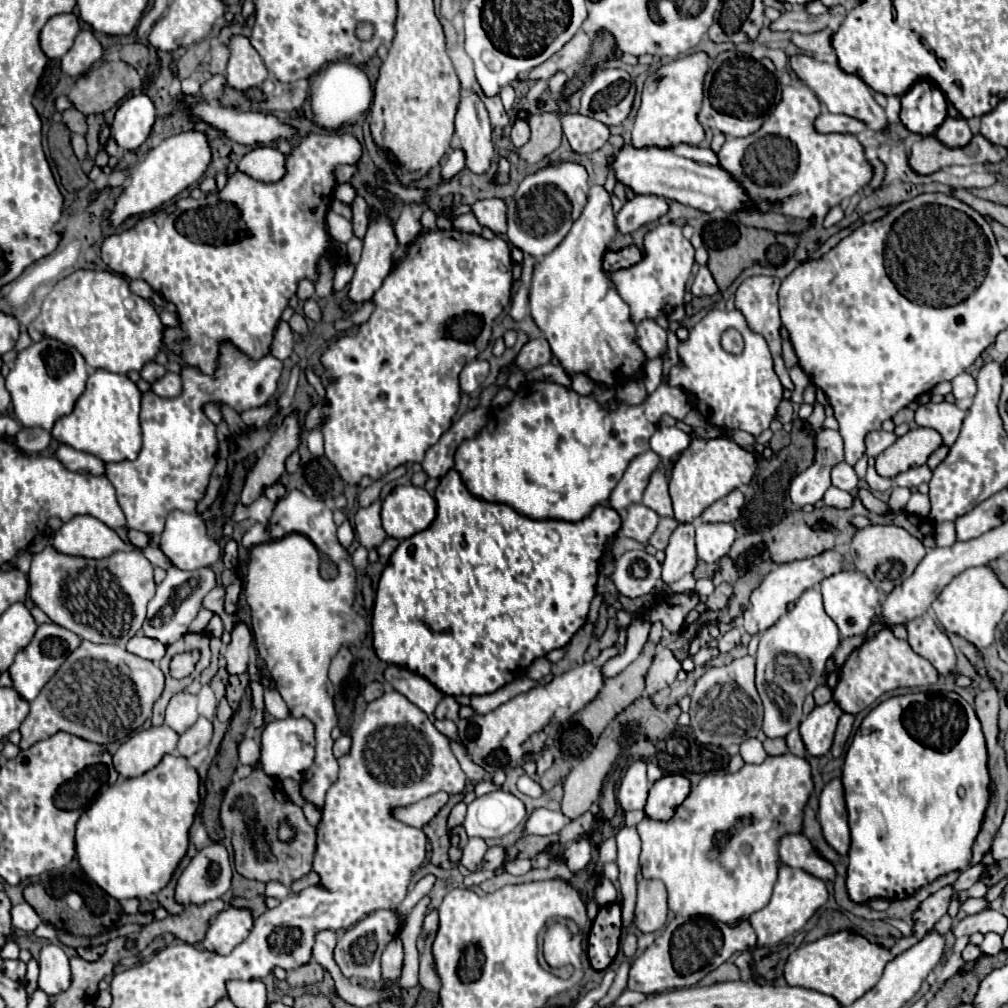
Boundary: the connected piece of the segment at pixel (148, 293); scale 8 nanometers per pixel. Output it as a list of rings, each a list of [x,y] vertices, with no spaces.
[[[132,280],[131,290],[138,296],[150,300],[154,294],[153,289],[143,280]]]

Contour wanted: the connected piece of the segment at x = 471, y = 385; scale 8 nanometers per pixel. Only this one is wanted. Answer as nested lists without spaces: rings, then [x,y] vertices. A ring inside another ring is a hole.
[[[473,360],[469,362],[463,370],[461,370],[461,376],[459,376],[459,386],[461,386],[461,392],[475,392],[481,388],[483,380],[487,378],[489,374],[489,364],[485,360]]]

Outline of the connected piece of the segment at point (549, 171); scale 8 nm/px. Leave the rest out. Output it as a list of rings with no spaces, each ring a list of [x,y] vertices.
[[[567,160],[561,164],[549,164],[533,174],[527,174],[515,192],[513,202],[507,206],[509,242],[535,258],[543,258],[553,252],[567,236],[573,222],[581,216],[587,204],[587,194],[587,170],[577,162]]]

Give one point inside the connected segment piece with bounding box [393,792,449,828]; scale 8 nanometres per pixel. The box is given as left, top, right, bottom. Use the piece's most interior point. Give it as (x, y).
(417, 815)

